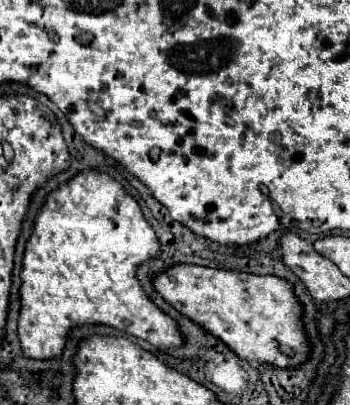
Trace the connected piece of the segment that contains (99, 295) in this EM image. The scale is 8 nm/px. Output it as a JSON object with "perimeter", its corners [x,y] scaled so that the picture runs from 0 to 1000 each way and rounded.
{"perimeter":[[[271,415],[231,420],[191,454],[134,479],[129,504],[111,514],[94,573],[71,602],[60,657],[60,765],[49,790],[49,825],[66,874],[83,884],[129,889],[180,869],[191,820],[226,800],[311,800],[334,815],[357,815],[391,835],[431,844],[437,854],[511,854],[517,825],[494,785],[460,770],[409,721],[386,686],[391,657],[454,627],[454,593],[437,563],[409,538],[409,523],[386,489],[311,430]]]}

